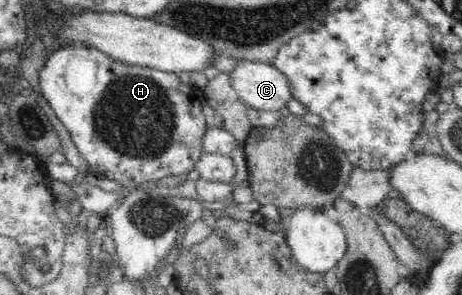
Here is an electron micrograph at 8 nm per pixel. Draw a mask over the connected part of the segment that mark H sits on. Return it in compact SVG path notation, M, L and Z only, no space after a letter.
M71 46L49 56L39 74L39 86L55 116L67 128L77 150L85 158L92 175L117 180L130 191L143 182L189 173L202 154L202 140L207 130L205 117L194 112L193 100L185 77L138 65L115 61L95 47Z

